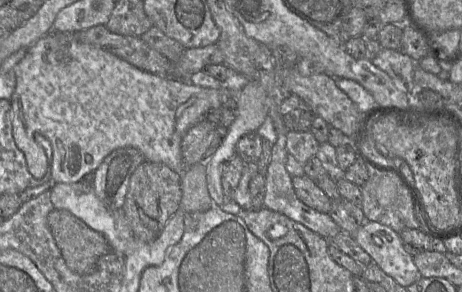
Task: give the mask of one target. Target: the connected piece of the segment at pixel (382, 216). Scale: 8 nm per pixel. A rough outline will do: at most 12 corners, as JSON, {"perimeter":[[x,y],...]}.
{"perimeter":[[369,167],[366,220],[397,233],[420,228],[396,173]]}

